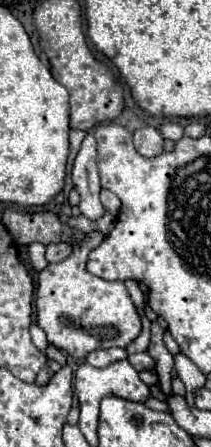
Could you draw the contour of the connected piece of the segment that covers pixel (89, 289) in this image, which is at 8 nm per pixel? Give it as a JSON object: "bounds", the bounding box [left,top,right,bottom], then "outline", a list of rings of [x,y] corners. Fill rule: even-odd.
{"bounds":[35,230,141,358],"outline":[[[93,230],[85,234],[85,238],[73,246],[73,252],[67,260],[59,264],[49,264],[45,270],[39,272],[39,282],[37,282],[37,294],[35,294],[35,308],[37,308],[37,326],[45,330],[49,344],[53,344],[59,350],[69,352],[73,358],[85,358],[93,350],[103,350],[103,348],[127,348],[139,334],[141,334],[141,314],[137,306],[133,304],[127,288],[123,282],[109,282],[103,280],[87,270],[87,258],[89,252],[95,250],[107,238],[103,232]]]}

